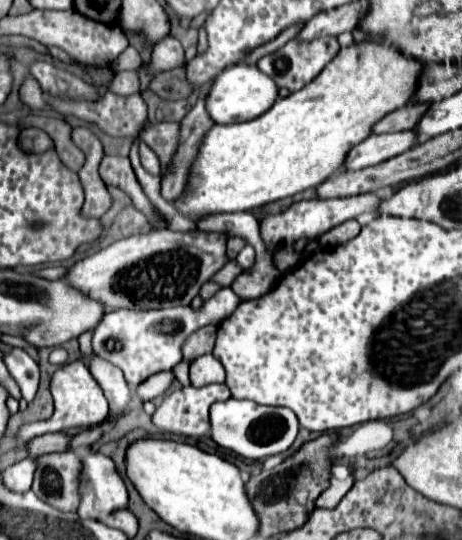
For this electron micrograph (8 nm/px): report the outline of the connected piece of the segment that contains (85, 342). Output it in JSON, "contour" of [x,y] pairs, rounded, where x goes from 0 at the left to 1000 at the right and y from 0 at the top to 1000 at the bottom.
{"contour":[[[180,617],[171,624],[175,654],[193,665],[193,687],[206,698],[206,706],[219,713],[219,720],[236,743],[236,783],[245,783],[275,761],[279,743],[284,743],[284,720],[275,717],[266,691],[245,672],[219,669],[219,661],[201,657],[197,624],[201,624],[201,617]]]}

